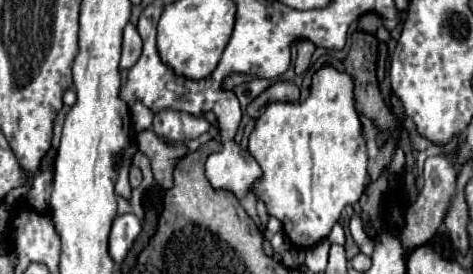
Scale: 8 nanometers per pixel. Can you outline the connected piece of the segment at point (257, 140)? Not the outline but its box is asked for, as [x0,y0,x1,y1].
[248,65,368,249]

